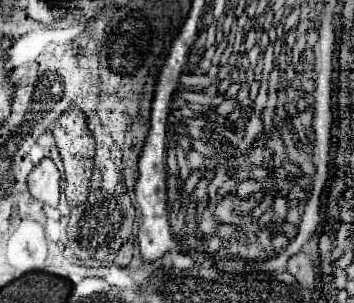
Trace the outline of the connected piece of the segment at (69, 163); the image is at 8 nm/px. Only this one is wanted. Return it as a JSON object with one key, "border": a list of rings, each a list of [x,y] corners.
{"border":[[[66,110],[56,122],[52,136],[56,140],[56,146],[60,150],[62,162],[64,162],[64,172],[66,172],[66,198],[70,204],[80,204],[88,196],[88,182],[94,166],[94,138],[92,132],[86,128],[84,114],[80,110]]]}

